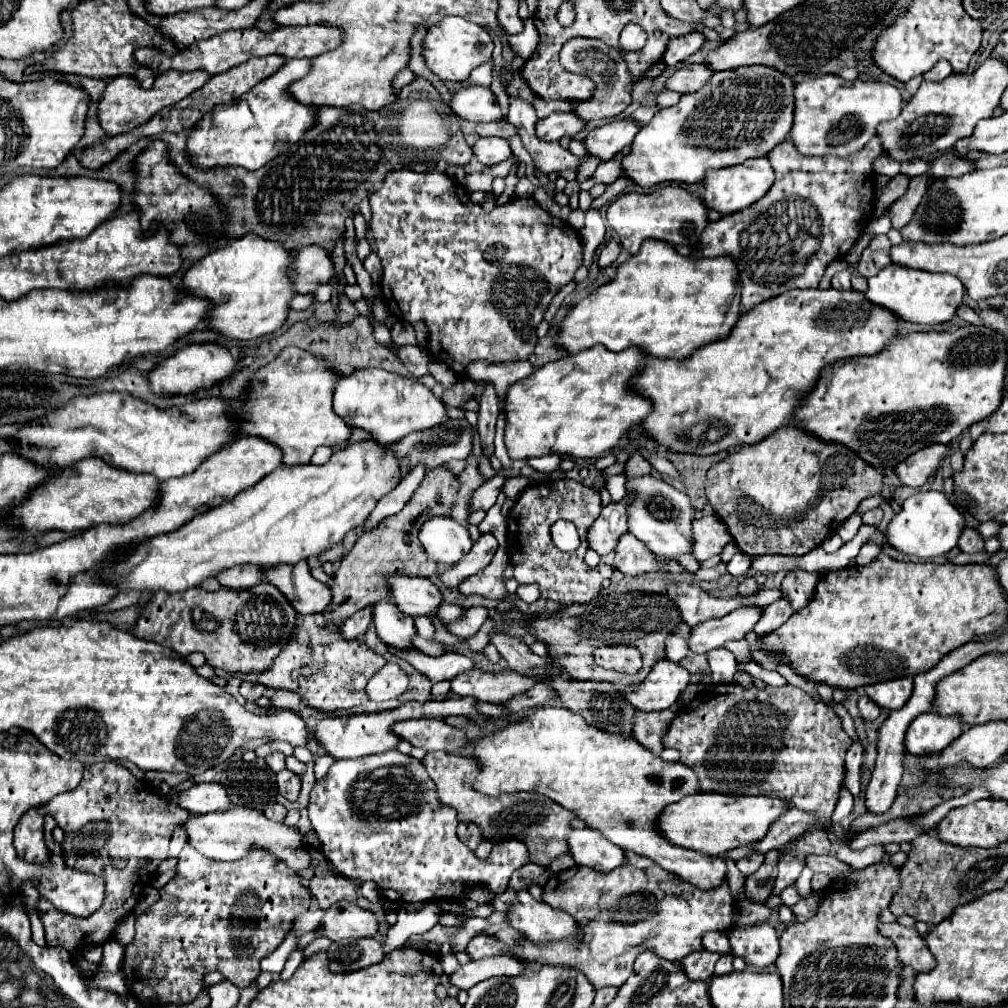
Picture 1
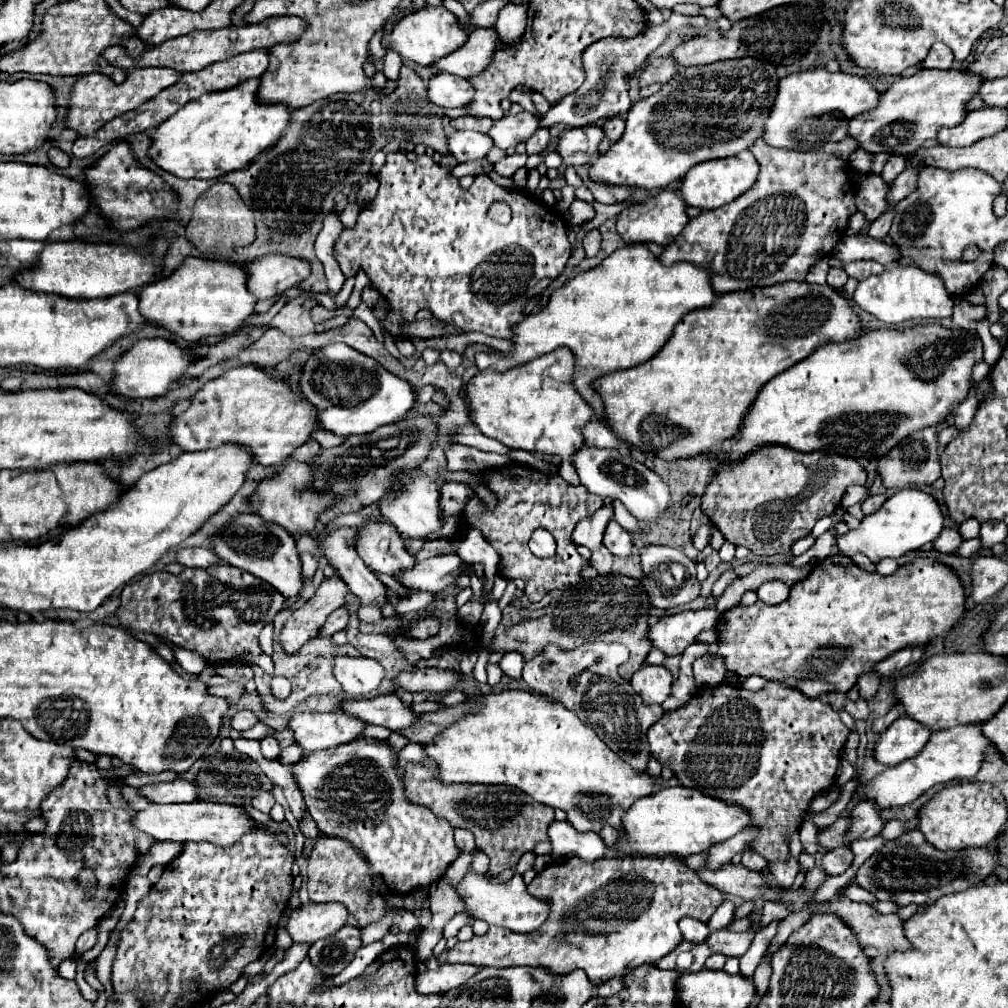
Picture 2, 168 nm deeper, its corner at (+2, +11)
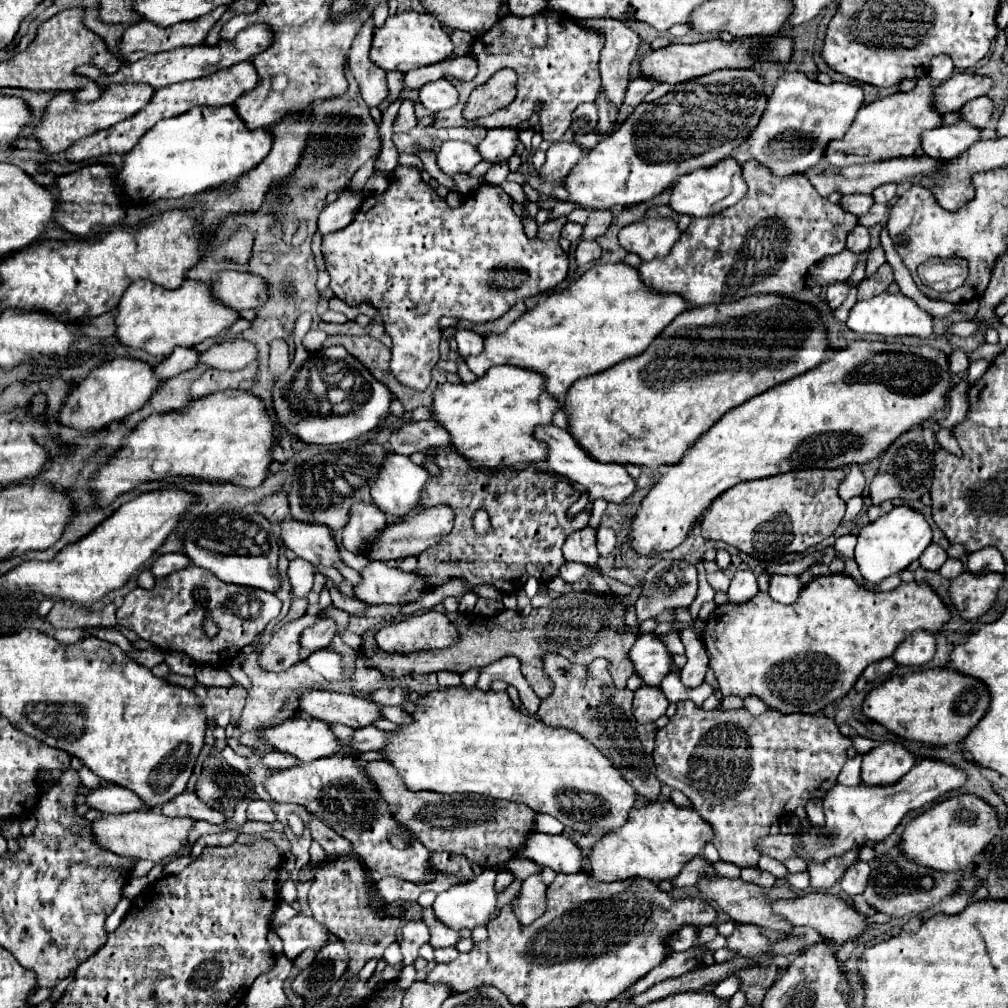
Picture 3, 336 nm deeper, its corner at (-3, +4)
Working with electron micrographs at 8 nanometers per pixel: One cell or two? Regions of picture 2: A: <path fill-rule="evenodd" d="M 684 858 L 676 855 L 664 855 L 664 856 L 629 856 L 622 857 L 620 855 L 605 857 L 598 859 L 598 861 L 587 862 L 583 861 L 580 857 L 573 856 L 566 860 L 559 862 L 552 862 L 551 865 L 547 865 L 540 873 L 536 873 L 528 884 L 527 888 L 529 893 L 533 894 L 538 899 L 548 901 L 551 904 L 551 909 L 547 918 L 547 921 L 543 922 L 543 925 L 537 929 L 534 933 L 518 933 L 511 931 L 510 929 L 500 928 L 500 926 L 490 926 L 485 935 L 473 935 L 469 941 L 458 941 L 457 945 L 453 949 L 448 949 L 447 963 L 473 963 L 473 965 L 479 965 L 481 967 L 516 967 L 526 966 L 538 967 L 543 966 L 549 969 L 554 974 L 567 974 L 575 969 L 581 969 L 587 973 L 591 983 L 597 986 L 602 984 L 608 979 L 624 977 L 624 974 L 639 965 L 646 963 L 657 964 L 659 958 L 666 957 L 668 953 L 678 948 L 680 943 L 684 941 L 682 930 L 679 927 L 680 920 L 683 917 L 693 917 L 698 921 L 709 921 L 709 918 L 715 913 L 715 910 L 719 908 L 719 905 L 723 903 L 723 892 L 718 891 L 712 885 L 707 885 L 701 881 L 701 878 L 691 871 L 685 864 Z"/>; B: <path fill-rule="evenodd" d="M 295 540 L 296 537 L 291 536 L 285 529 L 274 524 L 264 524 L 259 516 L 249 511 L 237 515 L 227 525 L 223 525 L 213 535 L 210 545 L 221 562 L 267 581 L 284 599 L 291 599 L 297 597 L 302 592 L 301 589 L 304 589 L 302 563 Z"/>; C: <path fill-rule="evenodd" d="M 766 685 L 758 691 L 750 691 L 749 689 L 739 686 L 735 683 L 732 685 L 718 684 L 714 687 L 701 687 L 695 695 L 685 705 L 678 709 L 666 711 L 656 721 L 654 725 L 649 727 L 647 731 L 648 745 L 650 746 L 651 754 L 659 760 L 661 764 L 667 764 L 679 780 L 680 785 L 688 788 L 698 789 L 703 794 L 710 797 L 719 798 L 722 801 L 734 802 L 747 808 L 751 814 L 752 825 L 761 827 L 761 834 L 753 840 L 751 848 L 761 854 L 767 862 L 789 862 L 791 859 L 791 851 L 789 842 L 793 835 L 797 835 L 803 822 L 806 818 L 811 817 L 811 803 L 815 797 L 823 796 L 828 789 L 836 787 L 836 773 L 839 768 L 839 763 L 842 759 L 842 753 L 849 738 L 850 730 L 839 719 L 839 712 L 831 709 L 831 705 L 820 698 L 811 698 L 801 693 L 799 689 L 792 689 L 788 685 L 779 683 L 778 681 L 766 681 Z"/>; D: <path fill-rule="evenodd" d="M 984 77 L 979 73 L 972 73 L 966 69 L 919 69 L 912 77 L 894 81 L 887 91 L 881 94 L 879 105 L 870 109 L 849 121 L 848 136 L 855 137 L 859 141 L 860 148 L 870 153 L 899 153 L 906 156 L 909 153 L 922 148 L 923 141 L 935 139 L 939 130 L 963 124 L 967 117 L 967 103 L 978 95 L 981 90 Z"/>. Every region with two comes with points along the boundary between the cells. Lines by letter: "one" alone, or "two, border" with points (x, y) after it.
A: one
B: one
C: one
D: one

